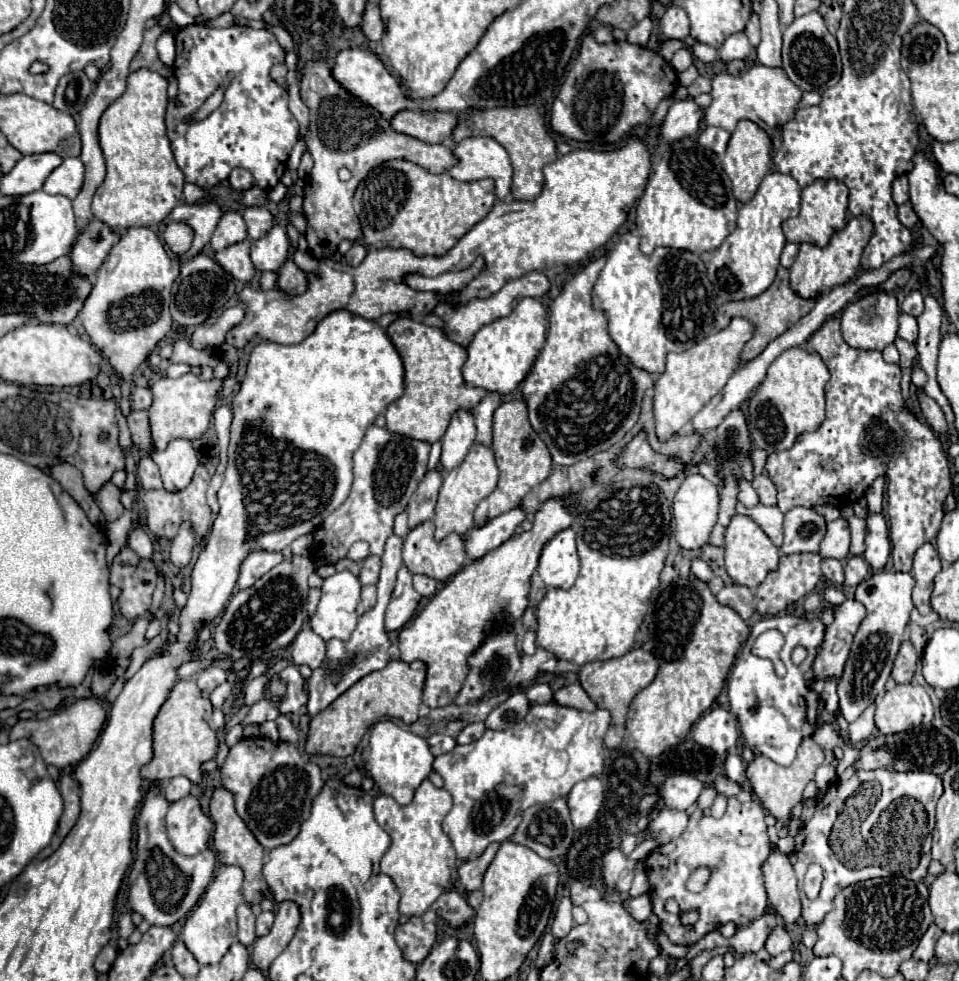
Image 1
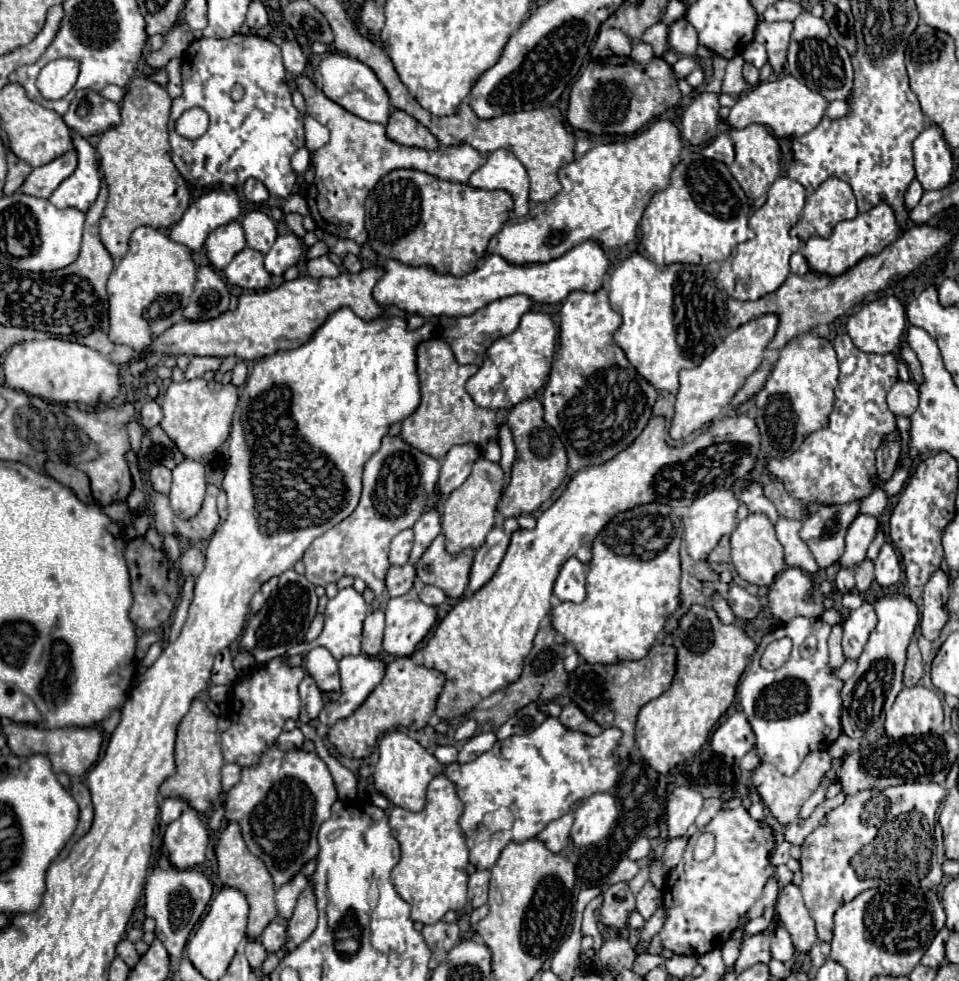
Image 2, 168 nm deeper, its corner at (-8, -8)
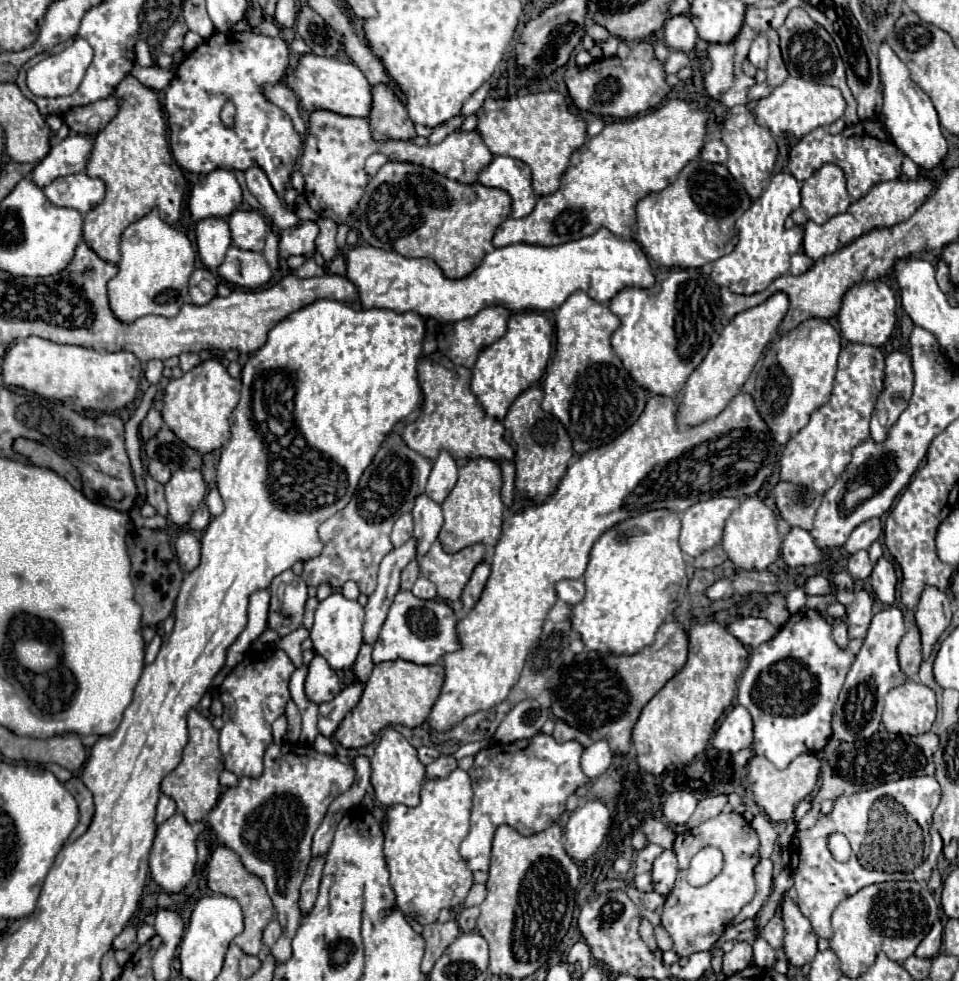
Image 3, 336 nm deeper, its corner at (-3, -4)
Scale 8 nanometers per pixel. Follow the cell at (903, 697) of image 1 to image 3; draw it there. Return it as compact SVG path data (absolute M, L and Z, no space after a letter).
M904 682L886 694L882 724L894 734L924 734L936 720L936 696L932 688L918 682Z

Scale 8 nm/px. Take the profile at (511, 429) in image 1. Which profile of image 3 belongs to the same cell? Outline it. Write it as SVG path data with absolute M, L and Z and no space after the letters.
M532 386L528 390L524 390L514 404L510 406L506 418L504 418L504 426L506 430L510 430L514 446L516 446L516 454L514 454L514 464L516 464L516 490L524 492L528 500L536 500L544 502L558 486L560 478L564 476L568 462L572 458L572 442L570 436L566 434L564 426L560 424L560 420L556 420L552 414L544 412L540 408L544 392L538 386Z

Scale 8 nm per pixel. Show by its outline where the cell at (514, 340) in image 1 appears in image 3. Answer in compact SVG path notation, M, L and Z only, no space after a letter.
M514 312L508 320L506 334L494 344L486 346L472 368L472 392L482 404L484 412L492 418L504 420L510 404L520 392L536 384L548 364L552 350L552 324L538 312Z

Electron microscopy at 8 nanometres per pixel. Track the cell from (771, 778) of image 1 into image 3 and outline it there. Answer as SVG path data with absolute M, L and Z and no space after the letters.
M802 754L798 756L786 770L774 768L770 760L764 756L754 756L748 762L748 784L754 794L754 802L770 816L774 822L786 822L794 818L794 810L800 800L810 796L818 788L818 774L820 774L820 758L816 754Z

